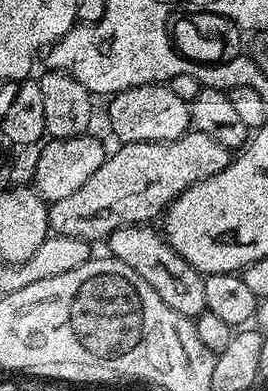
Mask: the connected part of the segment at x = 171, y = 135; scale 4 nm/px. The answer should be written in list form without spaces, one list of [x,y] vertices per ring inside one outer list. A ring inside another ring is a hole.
[[[147,83],[141,87],[131,87],[111,96],[108,103],[108,127],[120,138],[121,144],[126,143],[166,143],[182,137],[192,126],[189,103],[182,101],[167,85]]]

